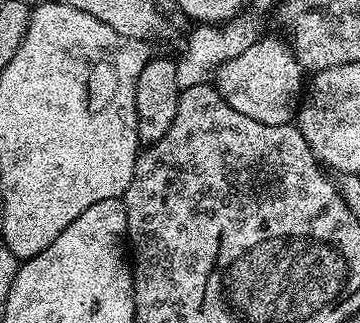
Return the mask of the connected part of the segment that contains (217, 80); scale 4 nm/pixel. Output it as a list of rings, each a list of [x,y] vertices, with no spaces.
[[[269,34],[263,35],[254,46],[239,54],[230,61],[219,65],[212,76],[213,87],[240,114],[256,118],[268,126],[289,124],[295,119],[304,95],[304,69],[294,57],[294,50],[285,39],[277,40]]]

